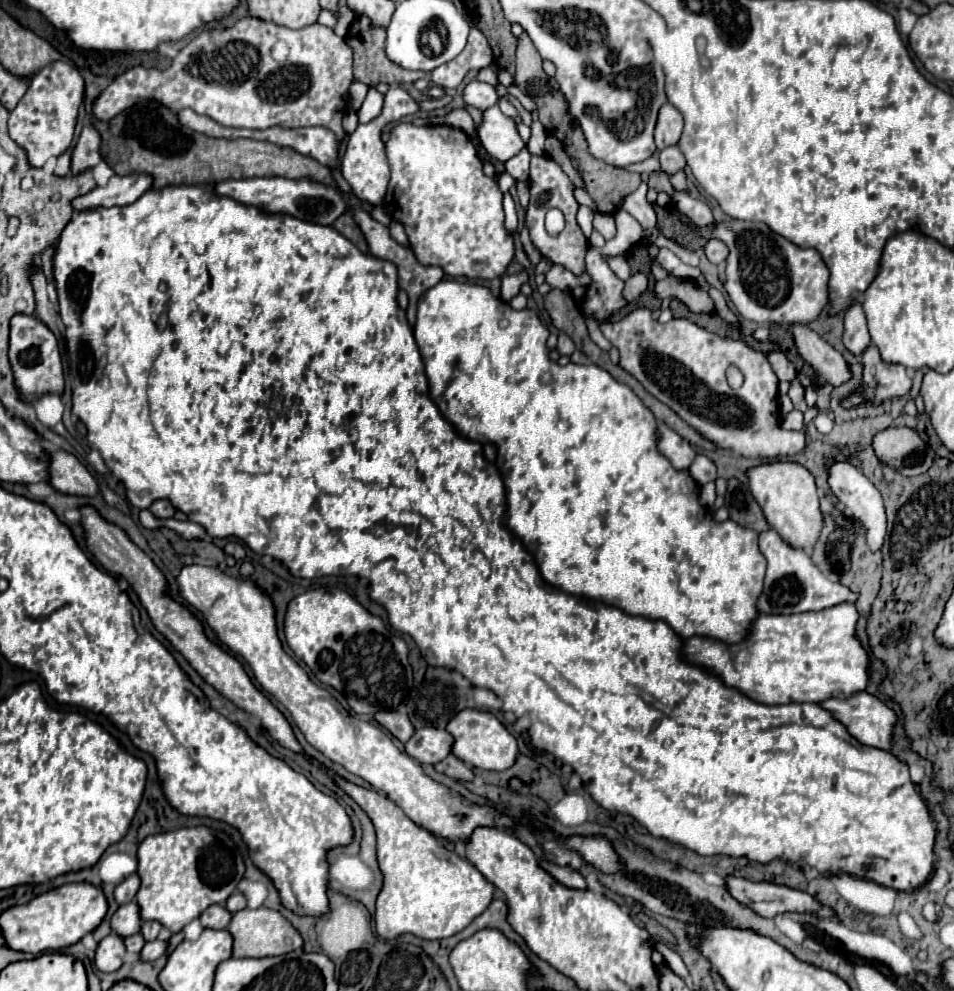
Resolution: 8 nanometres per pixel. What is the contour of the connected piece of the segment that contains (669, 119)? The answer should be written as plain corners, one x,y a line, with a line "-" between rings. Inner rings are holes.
665,104
659,110
659,120
657,120
657,128
655,128
657,150
675,146
679,142
681,134
683,134
683,116
679,114
679,110
675,110
675,106

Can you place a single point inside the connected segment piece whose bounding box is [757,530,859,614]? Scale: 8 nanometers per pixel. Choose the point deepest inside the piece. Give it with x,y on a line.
793,584

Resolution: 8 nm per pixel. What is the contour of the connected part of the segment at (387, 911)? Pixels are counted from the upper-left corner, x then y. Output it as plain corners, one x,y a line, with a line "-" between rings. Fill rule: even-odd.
333,776
335,782
367,812
371,822
377,830
377,860
383,872
383,890
377,898
377,912
375,912
375,928
377,934
385,940
393,940
401,934
413,934
423,940
443,940
449,938
463,928
467,928
493,900
493,884
469,862
457,856
455,852
447,850
433,834
419,828
393,800
387,796
355,786
343,778

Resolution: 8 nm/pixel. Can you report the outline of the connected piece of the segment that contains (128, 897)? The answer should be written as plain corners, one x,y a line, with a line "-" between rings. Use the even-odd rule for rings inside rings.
131,874
131,876
125,878
121,884
117,884
115,890
113,890
113,896
115,896
117,904
127,904
127,902
131,902
131,900
135,898
137,890
139,890
139,882
141,882
139,876
137,876
137,874

